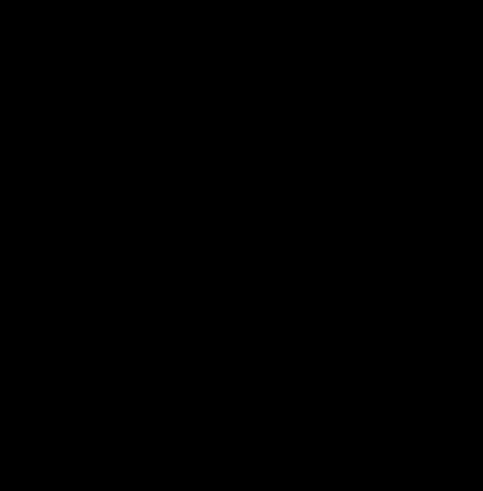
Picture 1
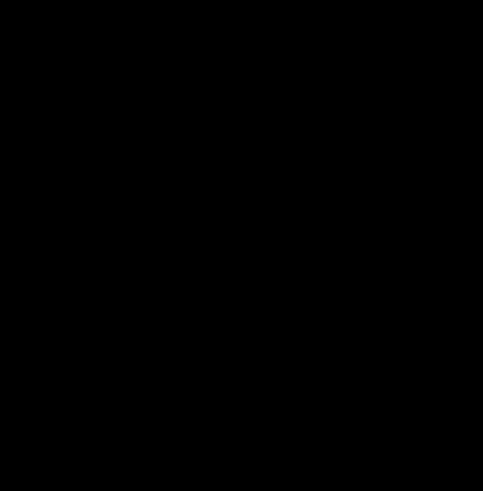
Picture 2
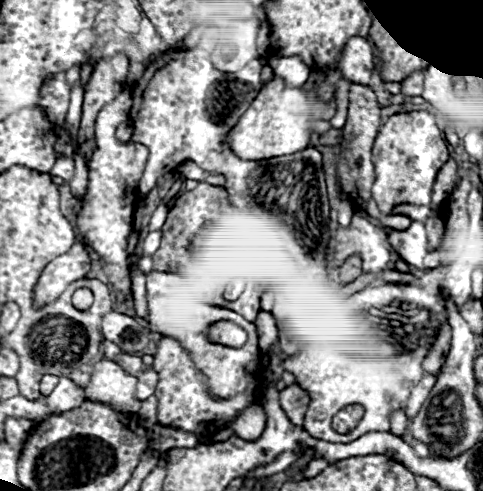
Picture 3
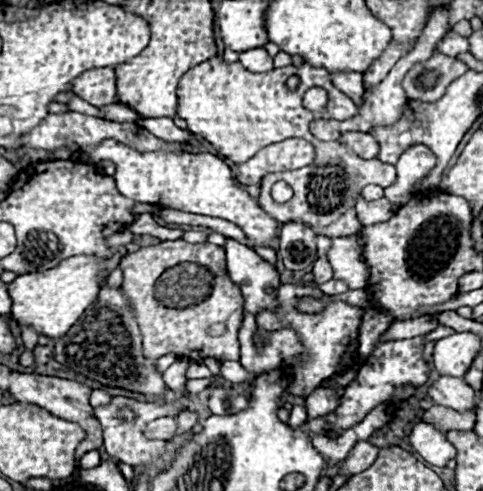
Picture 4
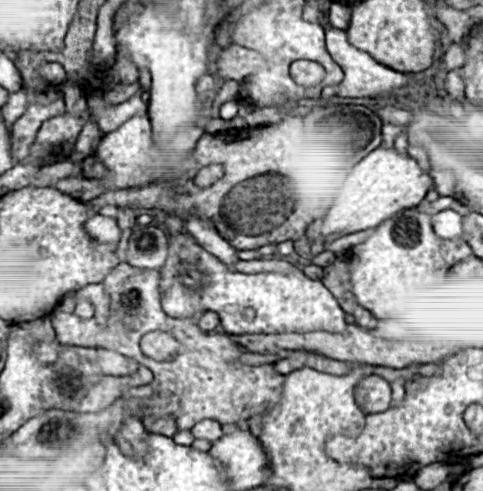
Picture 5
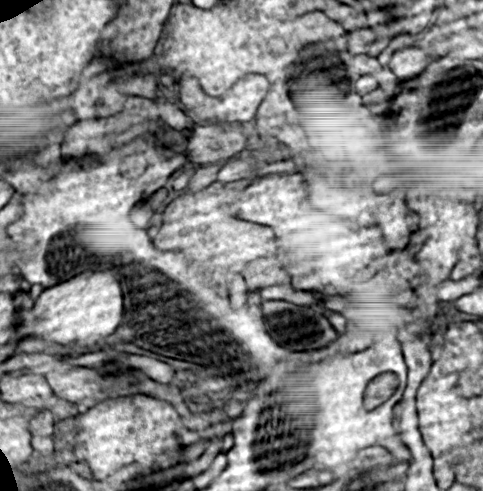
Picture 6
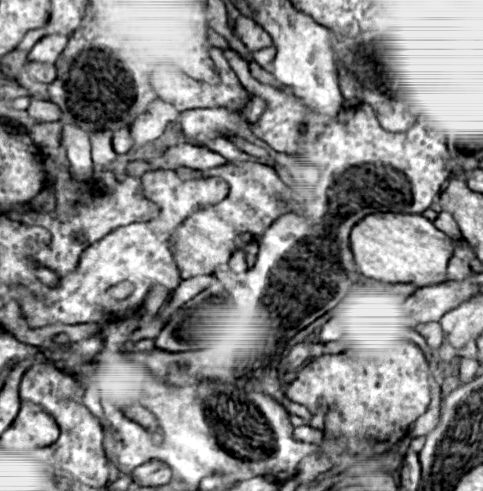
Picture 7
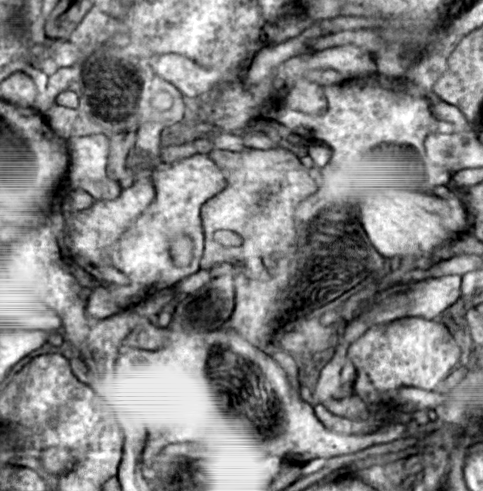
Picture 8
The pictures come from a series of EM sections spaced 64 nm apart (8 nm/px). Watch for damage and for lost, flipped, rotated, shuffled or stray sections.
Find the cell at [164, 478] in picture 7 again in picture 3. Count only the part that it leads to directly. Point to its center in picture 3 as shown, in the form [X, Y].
[418, 399]

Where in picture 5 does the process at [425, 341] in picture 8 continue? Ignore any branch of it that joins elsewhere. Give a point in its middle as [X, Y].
[393, 26]

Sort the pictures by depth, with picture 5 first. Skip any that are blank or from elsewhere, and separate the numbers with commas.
5, 4, 3, 8, 6, 7

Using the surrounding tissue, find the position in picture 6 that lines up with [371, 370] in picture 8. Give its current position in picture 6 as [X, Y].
[159, 437]

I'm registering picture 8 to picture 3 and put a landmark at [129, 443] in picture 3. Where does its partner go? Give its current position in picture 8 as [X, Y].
[43, 196]

